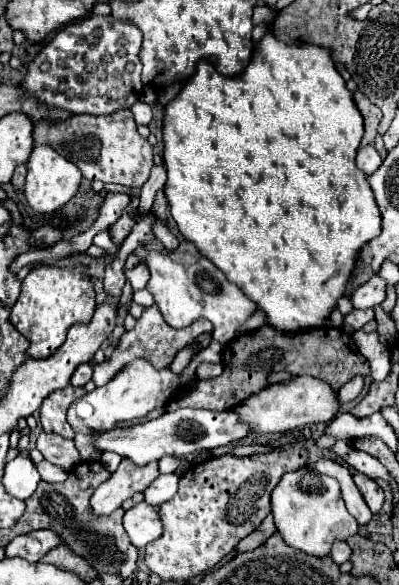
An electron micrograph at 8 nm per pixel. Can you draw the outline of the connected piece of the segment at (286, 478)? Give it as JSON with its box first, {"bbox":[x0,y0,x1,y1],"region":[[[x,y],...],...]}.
{"bbox":[272,467,358,555],"region":[[[302,467],[282,475],[280,483],[272,491],[272,515],[278,533],[286,539],[286,543],[306,551],[308,555],[328,555],[338,535],[340,539],[348,539],[358,533],[358,523],[354,523],[346,511],[338,481],[318,473],[314,467]]]}

